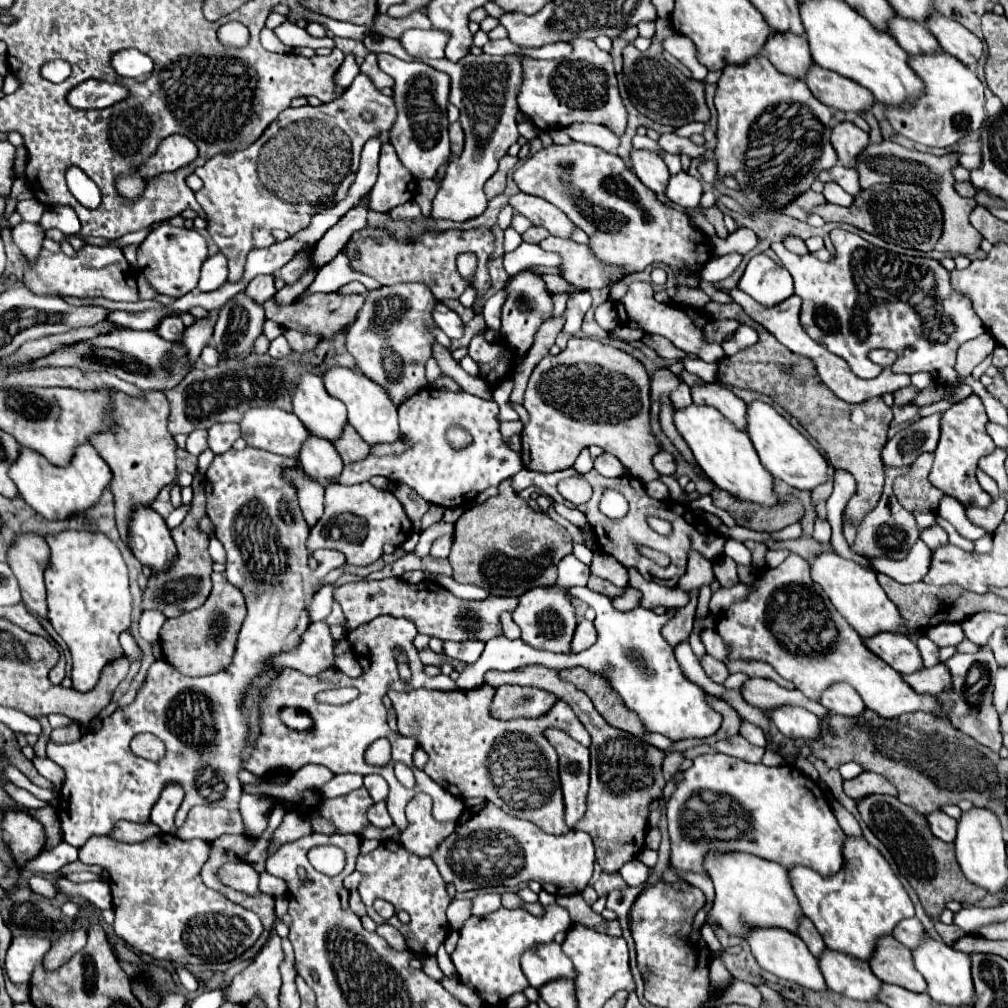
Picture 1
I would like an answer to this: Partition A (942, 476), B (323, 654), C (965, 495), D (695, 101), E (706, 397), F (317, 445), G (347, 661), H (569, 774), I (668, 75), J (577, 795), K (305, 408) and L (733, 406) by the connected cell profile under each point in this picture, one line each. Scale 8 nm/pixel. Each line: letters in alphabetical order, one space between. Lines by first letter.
A C
B
D I
E L
F
G
H J
K

